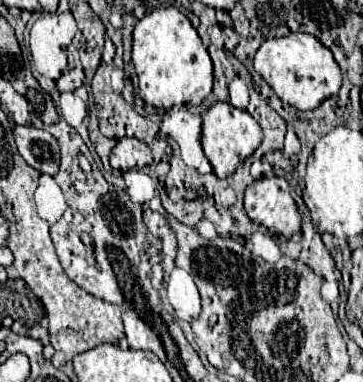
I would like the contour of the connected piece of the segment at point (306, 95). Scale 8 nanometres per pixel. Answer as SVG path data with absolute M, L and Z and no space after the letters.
M303 32L265 40L255 54L255 70L285 104L303 112L317 108L325 98L337 94L341 88L341 72L331 50L315 36Z

